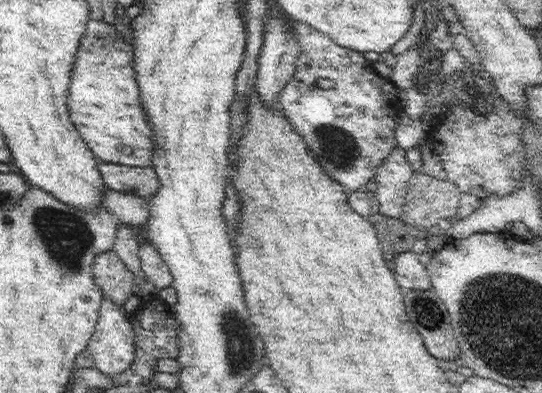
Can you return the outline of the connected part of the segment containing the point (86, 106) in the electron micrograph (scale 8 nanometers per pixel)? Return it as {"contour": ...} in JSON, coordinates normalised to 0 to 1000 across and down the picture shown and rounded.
{"contour":[[[166,48],[135,170],[127,272],[138,318],[179,402],[234,425],[282,427],[293,359],[268,277],[249,163],[249,109],[238,109],[194,48]]]}

